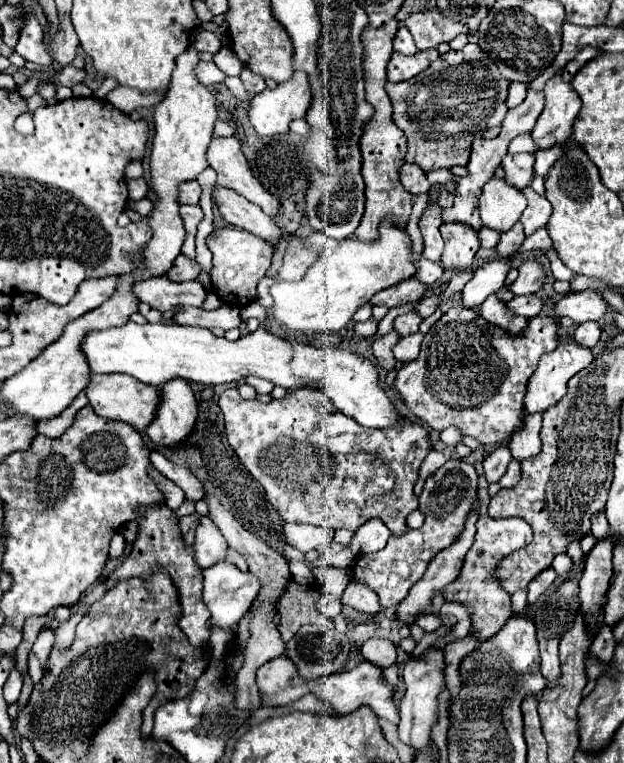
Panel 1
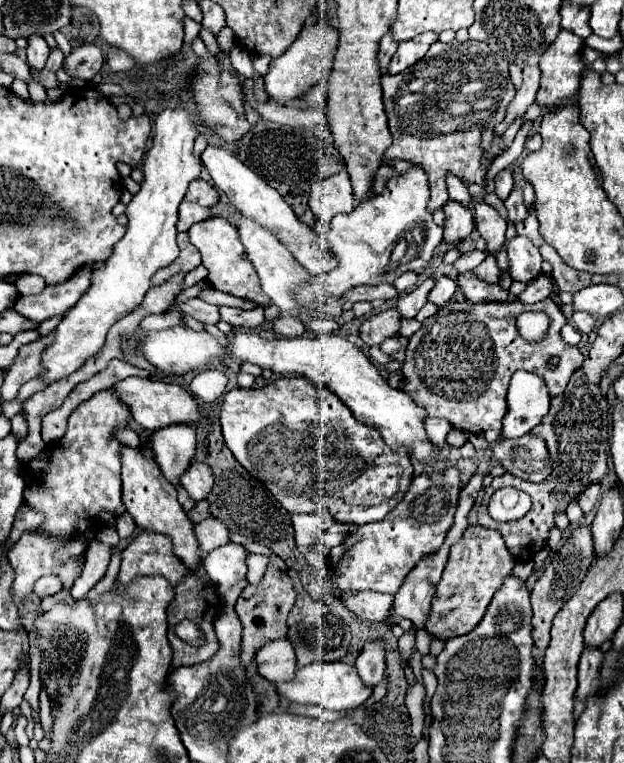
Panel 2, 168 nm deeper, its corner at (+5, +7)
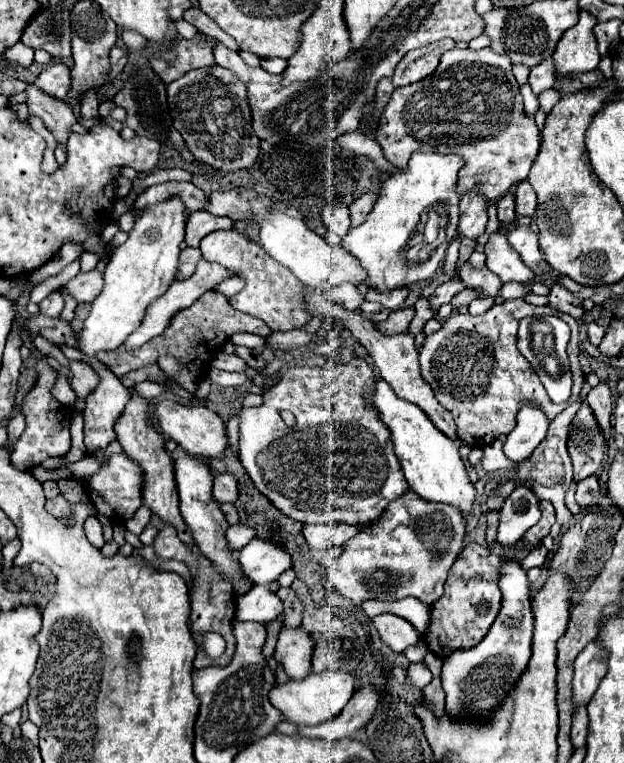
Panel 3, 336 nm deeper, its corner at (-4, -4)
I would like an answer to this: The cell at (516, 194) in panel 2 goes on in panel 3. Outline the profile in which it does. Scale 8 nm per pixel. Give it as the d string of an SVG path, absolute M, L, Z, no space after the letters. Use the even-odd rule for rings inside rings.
M521 181L517 185L517 191L515 191L515 213L519 217L525 217L525 215L535 215L535 207L537 207L537 195L535 191L529 187L529 181Z

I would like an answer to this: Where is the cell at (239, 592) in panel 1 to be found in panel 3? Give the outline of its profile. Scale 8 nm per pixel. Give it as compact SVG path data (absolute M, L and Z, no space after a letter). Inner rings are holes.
M253 539L237 553L237 563L241 567L241 573L251 583L271 583L281 575L279 557L285 557L285 571L291 567L291 557L281 547L275 547L273 543L263 543L259 539Z

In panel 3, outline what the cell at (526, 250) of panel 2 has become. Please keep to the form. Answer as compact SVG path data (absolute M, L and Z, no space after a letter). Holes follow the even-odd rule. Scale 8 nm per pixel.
M517 225L513 231L509 231L509 243L515 247L515 251L521 255L523 263L535 273L535 281L543 281L545 273L541 269L541 251L537 243L537 235L531 231L531 227Z

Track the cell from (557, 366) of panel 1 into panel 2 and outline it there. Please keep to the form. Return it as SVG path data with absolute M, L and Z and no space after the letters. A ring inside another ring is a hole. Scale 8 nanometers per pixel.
M518 370L510 380L506 404L508 410L502 420L502 436L520 438L538 426L548 414L548 388L540 376Z

